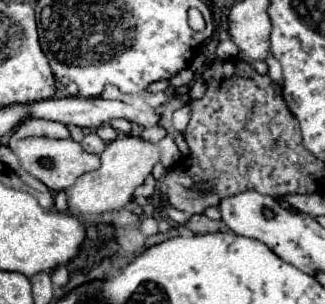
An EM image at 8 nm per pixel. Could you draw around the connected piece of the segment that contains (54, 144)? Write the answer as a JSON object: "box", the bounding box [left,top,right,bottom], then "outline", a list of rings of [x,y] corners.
{"box":[16,137,100,191],"outline":[[[46,137],[22,139],[16,147],[16,155],[20,159],[20,165],[30,175],[40,179],[50,191],[64,191],[72,187],[80,175],[100,167],[100,155],[84,151],[80,143],[76,143],[74,139],[46,139]]]}

